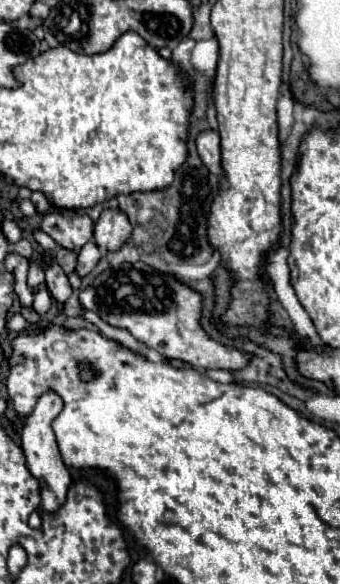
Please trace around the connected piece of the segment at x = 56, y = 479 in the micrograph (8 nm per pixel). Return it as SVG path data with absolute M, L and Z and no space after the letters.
M53 390L45 392L37 404L33 406L31 414L25 418L23 422L23 436L21 436L21 448L25 452L25 458L27 458L27 468L29 472L41 482L43 490L41 490L41 508L43 510L57 510L57 506L61 506L67 498L67 490L71 486L71 474L67 470L67 466L63 464L63 458L61 458L61 452L57 448L57 440L55 440L55 434L53 434L53 428L51 428L51 422L59 416L59 412L63 410L63 400L59 394L55 394Z

